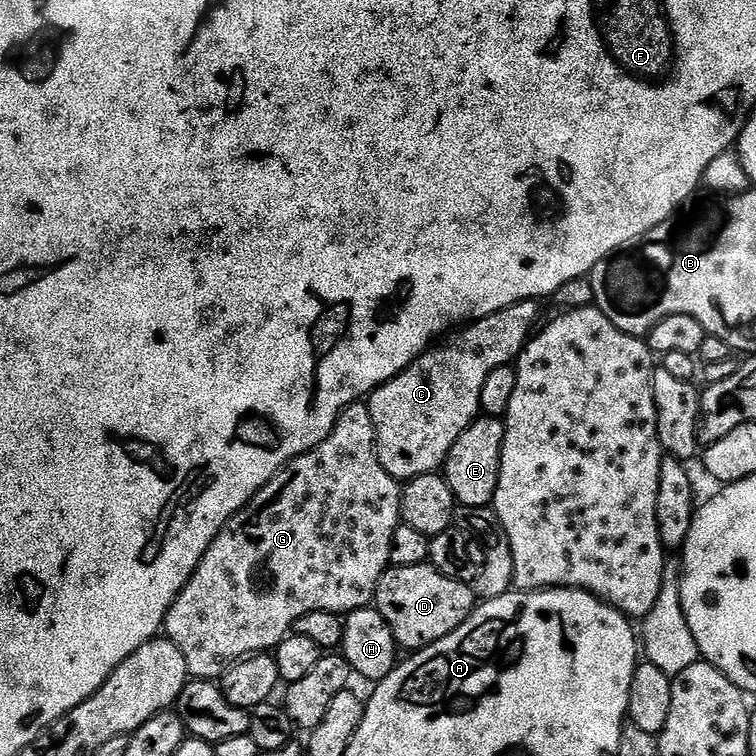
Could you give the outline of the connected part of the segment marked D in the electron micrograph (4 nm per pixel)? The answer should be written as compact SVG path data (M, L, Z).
M431 563L389 567L376 587L374 607L386 618L401 649L419 650L454 634L478 606L475 587L442 574Z

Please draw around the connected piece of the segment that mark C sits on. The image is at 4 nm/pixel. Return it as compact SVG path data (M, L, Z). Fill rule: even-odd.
M523 300L506 310L498 310L486 318L471 321L423 352L409 368L399 372L367 397L366 403L376 427L376 453L386 474L395 480L407 482L415 476L436 472L443 465L454 442L462 438L462 430L470 427L476 417L481 415L480 399L486 377L498 370L498 366L512 364L524 351L537 327L536 308L537 301Z

